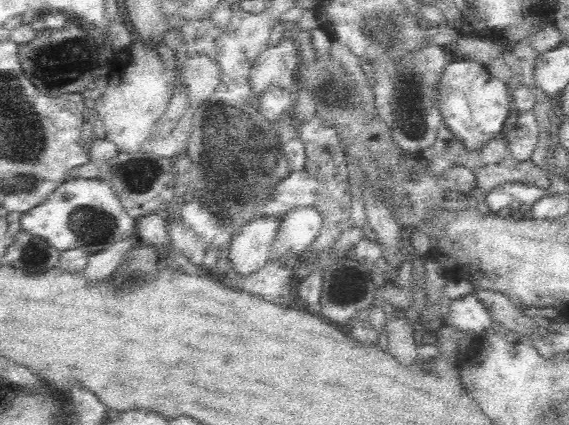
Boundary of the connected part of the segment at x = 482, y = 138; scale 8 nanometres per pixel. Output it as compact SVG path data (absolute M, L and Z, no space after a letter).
M473 60L453 61L444 67L439 85L439 109L443 124L472 152L494 140L508 118L513 99L508 84L493 77L484 64Z

